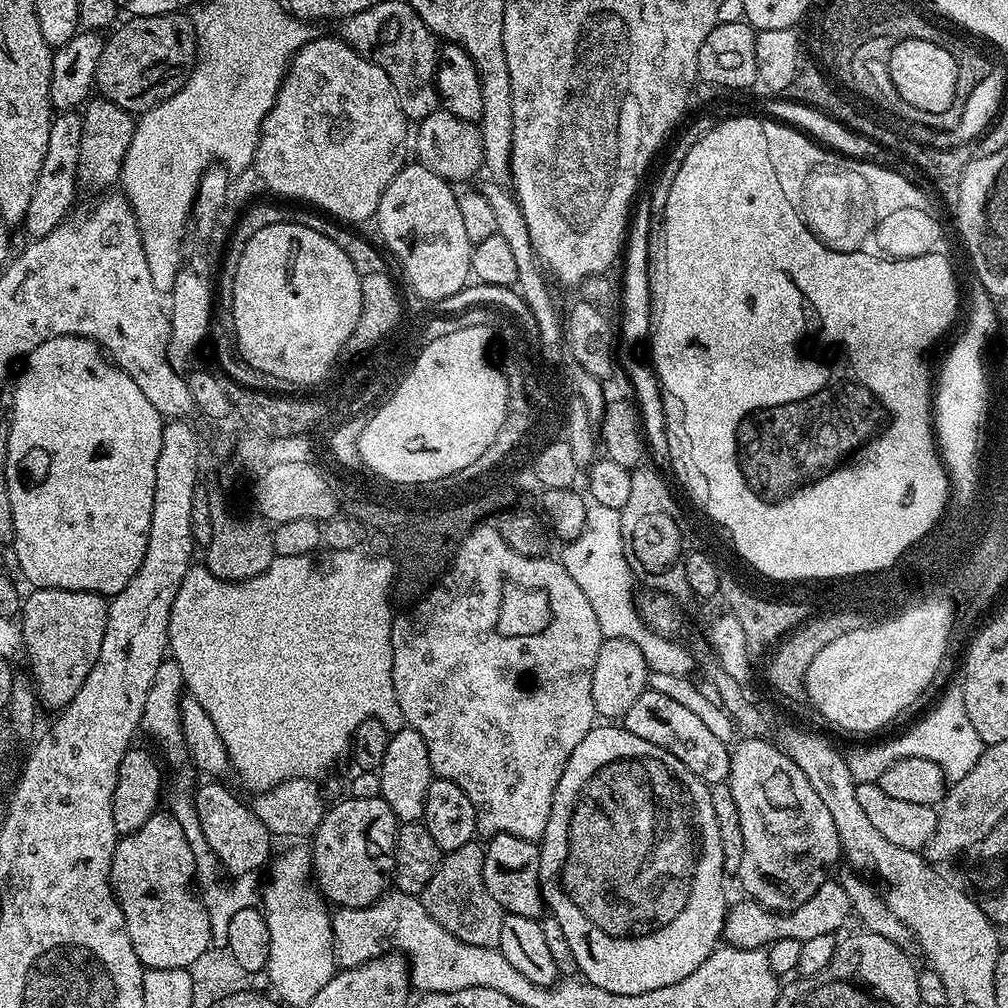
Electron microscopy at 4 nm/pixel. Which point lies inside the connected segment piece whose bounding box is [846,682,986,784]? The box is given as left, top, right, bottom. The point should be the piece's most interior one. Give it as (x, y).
(945, 735)

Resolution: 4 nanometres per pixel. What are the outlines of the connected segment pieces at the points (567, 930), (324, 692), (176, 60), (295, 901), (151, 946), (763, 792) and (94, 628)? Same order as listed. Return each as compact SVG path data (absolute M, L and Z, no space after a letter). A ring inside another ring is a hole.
M603 726L592 728L590 734L586 734L586 738L582 738L582 742L578 742L574 754L570 754L570 762L566 762L566 770L562 770L562 778L558 778L558 790L554 790L554 802L550 806L550 822L546 822L546 830L538 844L540 850L540 888L547 911L558 920L563 933L566 934L570 950L574 954L574 961L579 968L579 975L589 984L598 986L602 990L610 990L610 994L646 994L646 990L662 990L662 986L674 986L674 982L682 982L682 978L686 978L686 974L694 974L694 970L698 970L698 966L702 966L702 962L706 962L706 958L710 958L712 951L721 943L724 933L724 918L730 907L730 900L724 897L726 873L722 862L722 842L718 835L718 818L714 818L714 805L710 803L709 785L698 779L690 770L686 770L686 766L682 766L682 762L678 762L678 758L674 754L662 750L662 746L654 746L651 742L644 741L643 738L637 738L635 734L630 734L622 726L604 727L608 728L603 728Z
M277 556L270 562L270 566L262 574L258 574L249 580L223 580L212 573L207 566L193 566L189 568L186 578L182 578L182 586L178 590L178 594L174 598L174 606L170 610L170 626L168 627L168 652L171 659L175 660L182 670L182 678L184 679L187 691L196 697L196 701L200 703L206 710L206 714L210 716L210 722L214 722L214 726L218 730L218 738L224 743L224 748L228 752L228 763L231 771L240 775L240 780L246 787L252 788L253 793L266 792L275 784L280 784L284 780L293 780L295 776L311 776L319 777L319 772L324 772L336 759L340 756L340 751L347 749L352 742L352 735L358 730L358 726L362 726L362 722L366 719L374 719L382 722L382 726L388 728L389 733L397 732L400 728L405 727L404 715L402 714L402 706L398 706L398 698L394 694L394 678L392 677L392 622L394 615L388 610L389 603L385 601L385 588L388 588L388 574L385 568L378 568L368 560L363 559L342 559L339 562L339 568L336 572L329 575L321 575L313 572L311 564L308 561L312 556Z
M183 11L167 12L157 16L132 16L124 25L121 23L104 41L102 58L98 58L96 67L95 91L101 97L133 114L149 112L155 104L161 104L184 87L188 73L196 63L196 31L191 19Z
M307 847L288 848L278 856L271 861L267 869L269 880L267 878L262 888L262 911L270 930L266 977L272 983L271 991L285 1005L307 1006L310 998L338 971L332 945L332 917L327 911L324 913L325 901L312 881L311 851Z
M157 811L142 826L117 839L112 855L112 891L124 915L134 954L138 954L145 969L191 969L193 962L202 958L212 944L210 922L194 887L195 878L193 851L178 822L167 811Z
M757 736L741 739L731 753L726 783L730 786L730 794L734 794L738 822L742 824L739 875L744 876L743 895L771 912L793 912L802 906L802 902L810 899L814 890L818 890L818 886L822 886L822 882L829 879L830 873L841 863L840 839L838 830L834 830L834 818L830 818L830 810L826 810L822 798L818 798L818 790L810 786L810 778L806 778L800 767L771 739Z
M36 588L25 595L18 613L18 623L24 631L24 649L26 657L32 662L31 677L39 699L44 700L53 710L67 706L70 698L82 690L82 682L86 682L86 674L94 670L94 662L98 662L98 650L102 650L102 634L106 634L106 618L108 617L108 600L96 592L82 590L62 590L61 588Z

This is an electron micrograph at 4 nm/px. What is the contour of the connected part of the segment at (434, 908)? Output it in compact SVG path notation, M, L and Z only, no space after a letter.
M473 842L466 846L458 846L458 850L443 853L438 870L430 882L419 894L424 903L426 914L442 926L442 930L450 930L454 938L467 944L495 948L502 938L502 922L506 915L498 902L491 897L483 882L483 856L485 849Z

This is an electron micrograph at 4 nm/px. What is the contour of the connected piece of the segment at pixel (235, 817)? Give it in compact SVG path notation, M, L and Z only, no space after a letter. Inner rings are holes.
M224 782L204 783L208 784L202 785L201 788L197 787L194 792L198 819L202 824L202 834L206 836L210 849L217 855L223 871L232 878L249 874L250 871L259 873L273 855L272 833L262 822L262 818L258 818L258 814L254 814L245 801L243 804L226 785L220 784Z

